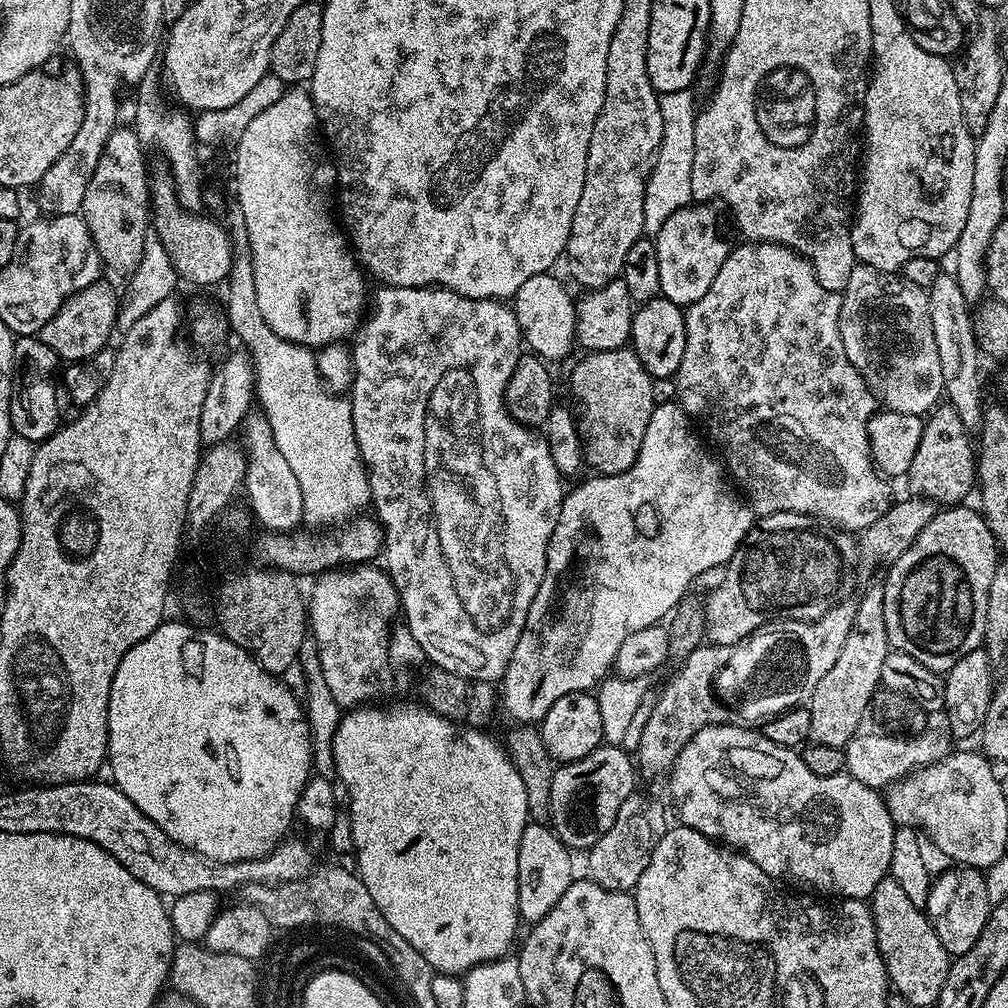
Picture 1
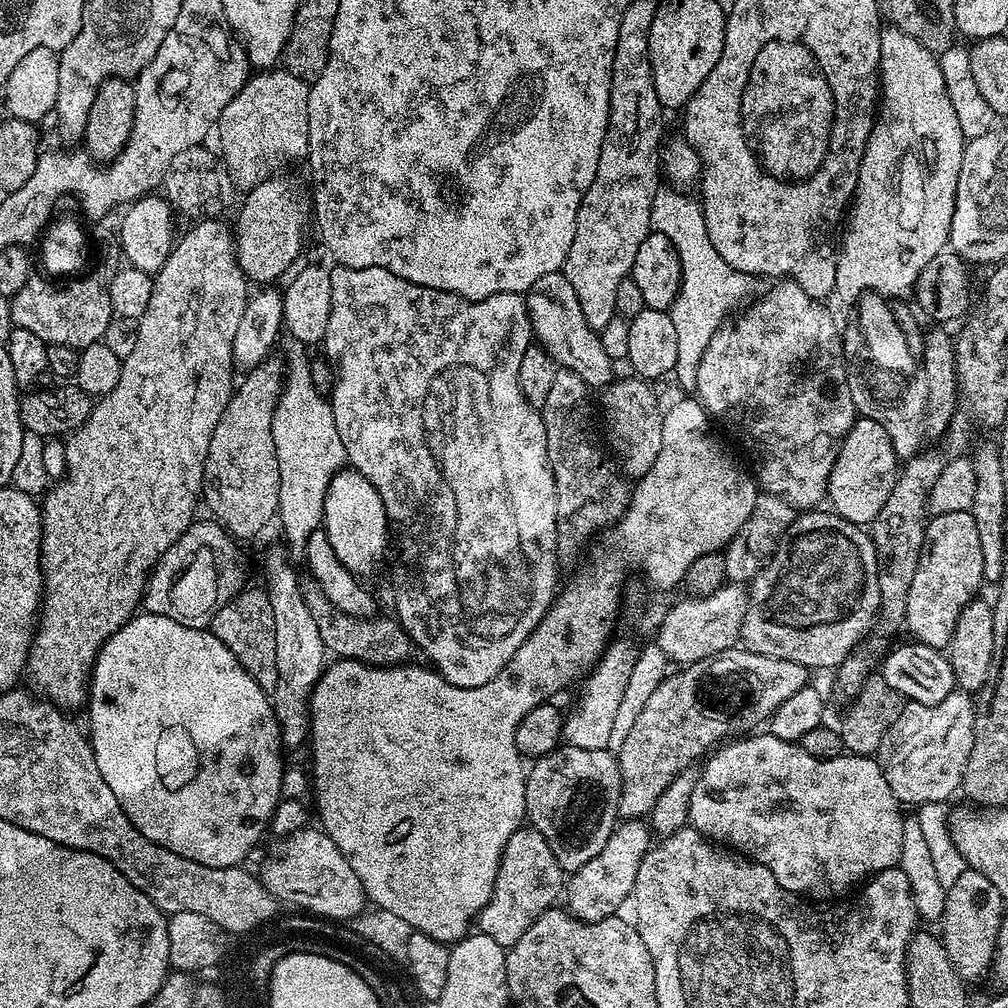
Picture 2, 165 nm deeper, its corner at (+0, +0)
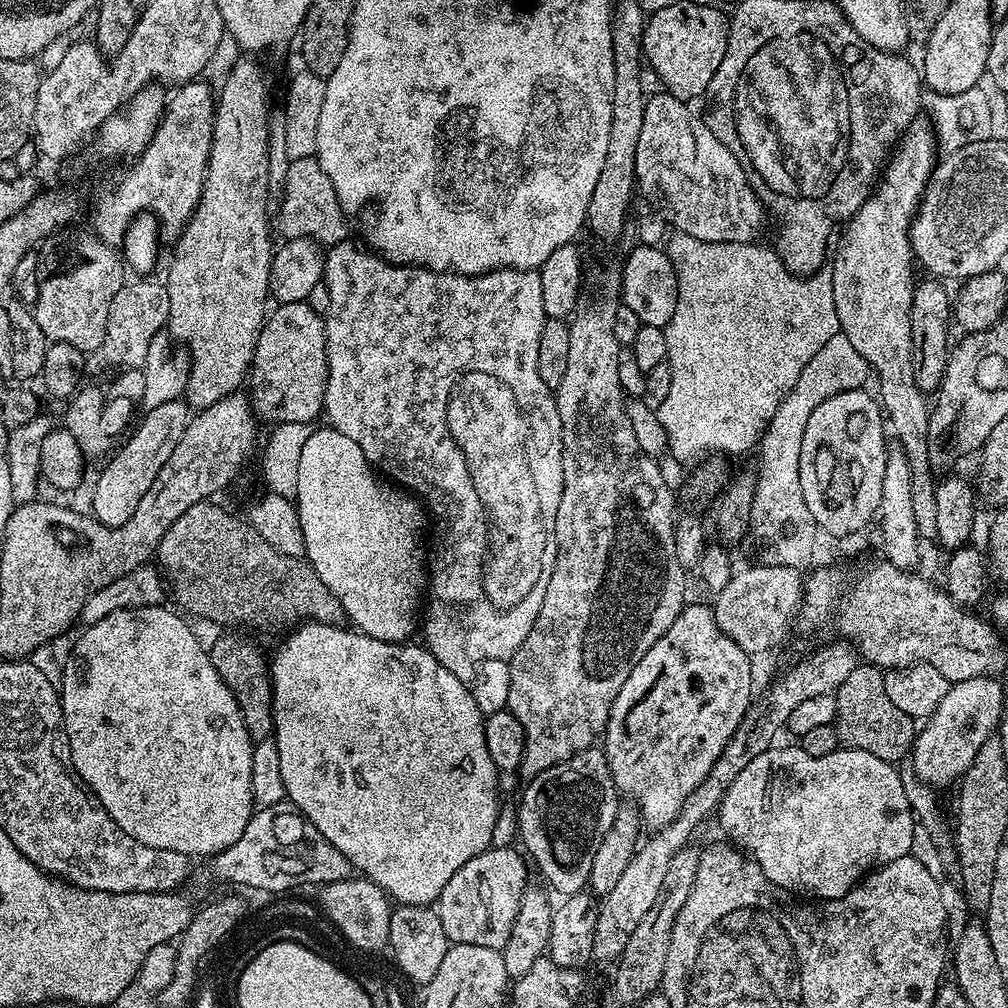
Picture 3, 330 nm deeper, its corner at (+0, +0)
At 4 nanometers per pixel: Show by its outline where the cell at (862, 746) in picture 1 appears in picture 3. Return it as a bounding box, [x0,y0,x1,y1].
[910,676,1006,786]

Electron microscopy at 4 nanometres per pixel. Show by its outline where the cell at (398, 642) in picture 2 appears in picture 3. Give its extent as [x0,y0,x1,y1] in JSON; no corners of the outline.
[154,502,346,630]

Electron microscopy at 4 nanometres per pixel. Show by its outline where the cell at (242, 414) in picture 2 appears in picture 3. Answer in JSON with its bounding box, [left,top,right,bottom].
[250,301,328,422]

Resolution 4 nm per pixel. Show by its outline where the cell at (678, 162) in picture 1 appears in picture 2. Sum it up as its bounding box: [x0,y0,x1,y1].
[650,186,758,390]

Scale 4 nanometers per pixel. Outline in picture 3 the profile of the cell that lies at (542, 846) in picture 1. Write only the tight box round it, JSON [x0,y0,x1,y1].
[434,846,530,950]

